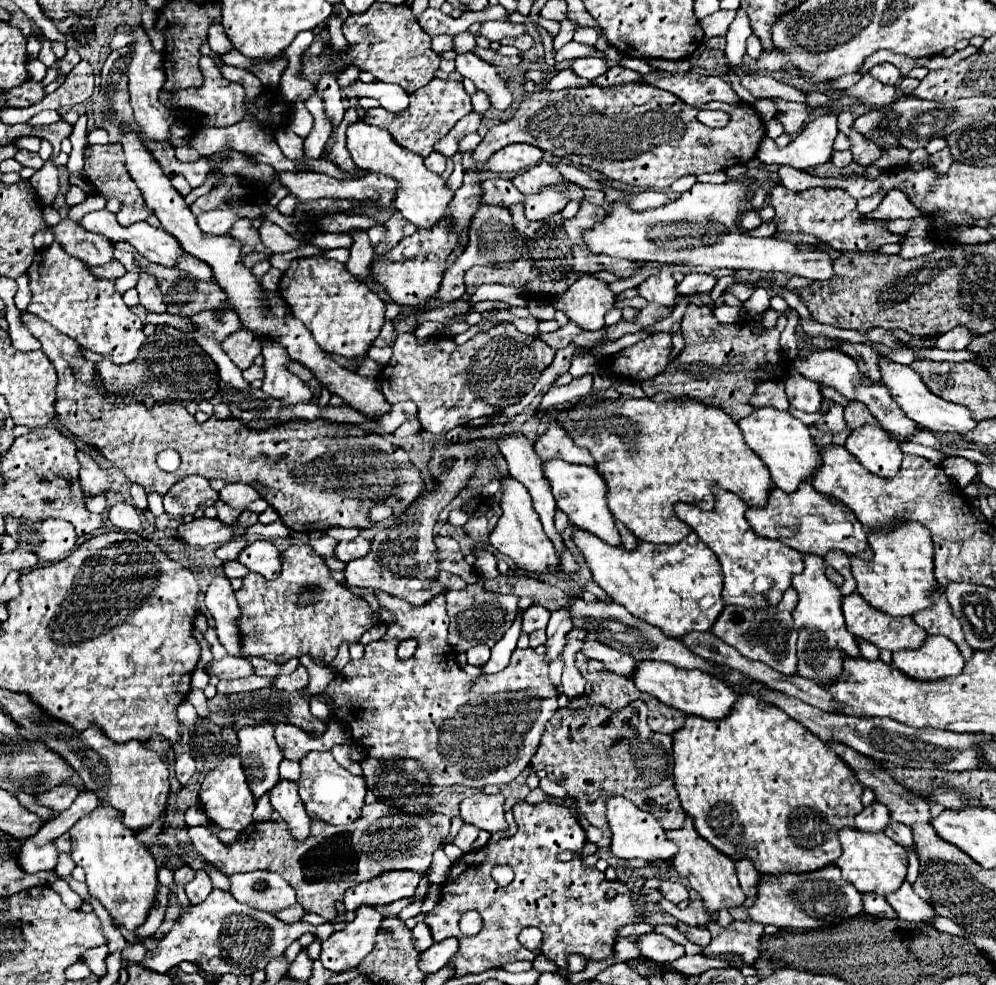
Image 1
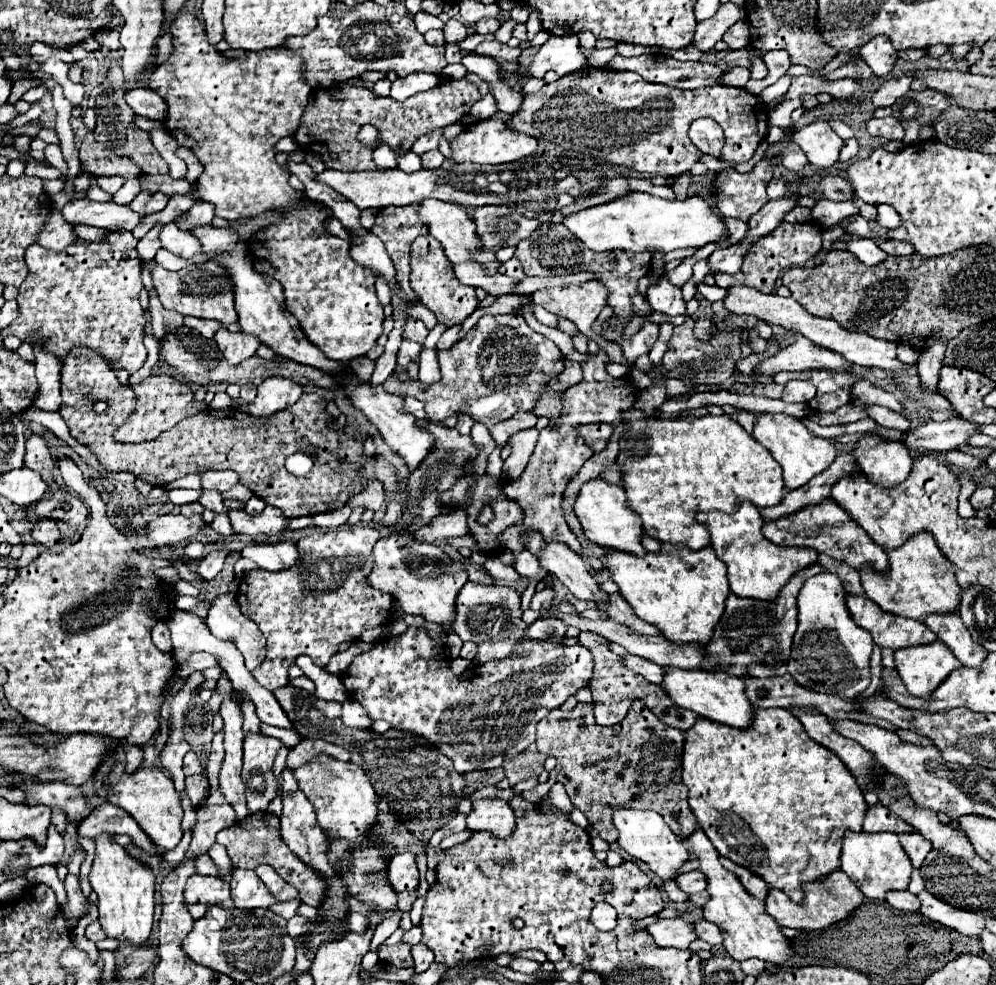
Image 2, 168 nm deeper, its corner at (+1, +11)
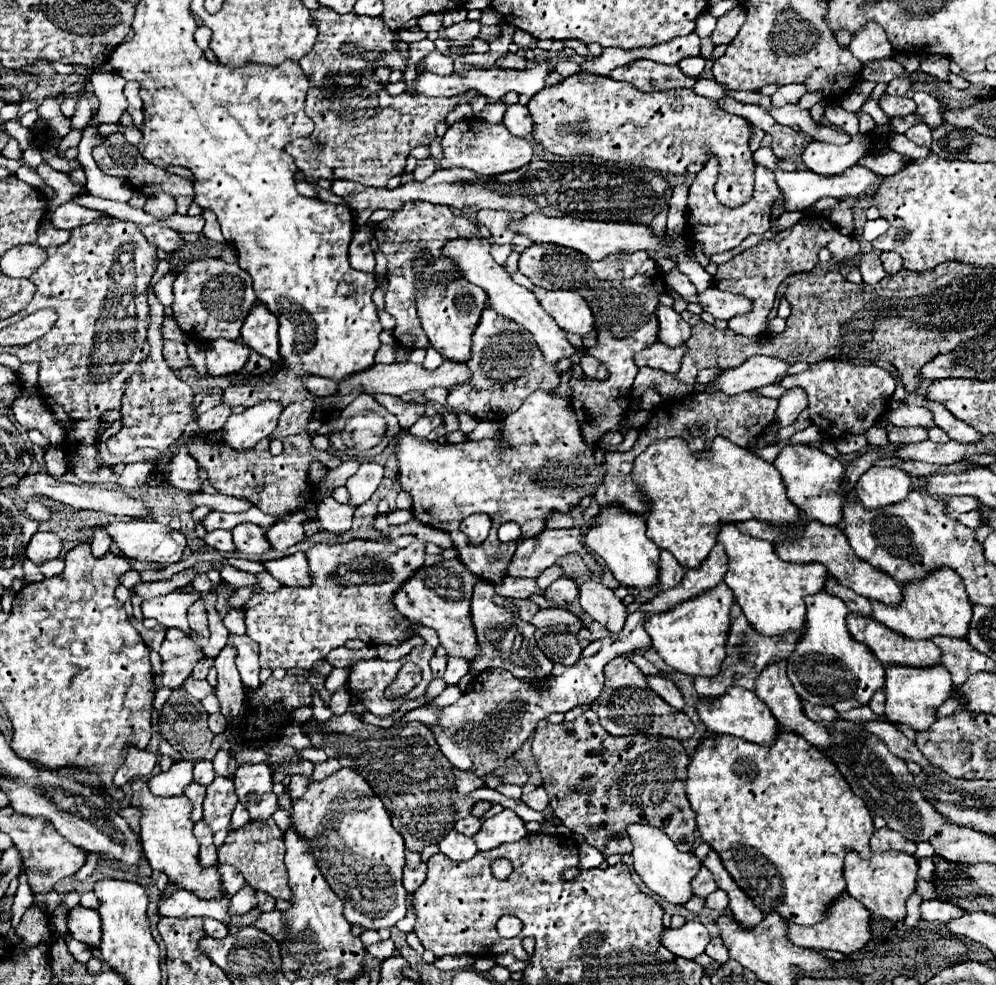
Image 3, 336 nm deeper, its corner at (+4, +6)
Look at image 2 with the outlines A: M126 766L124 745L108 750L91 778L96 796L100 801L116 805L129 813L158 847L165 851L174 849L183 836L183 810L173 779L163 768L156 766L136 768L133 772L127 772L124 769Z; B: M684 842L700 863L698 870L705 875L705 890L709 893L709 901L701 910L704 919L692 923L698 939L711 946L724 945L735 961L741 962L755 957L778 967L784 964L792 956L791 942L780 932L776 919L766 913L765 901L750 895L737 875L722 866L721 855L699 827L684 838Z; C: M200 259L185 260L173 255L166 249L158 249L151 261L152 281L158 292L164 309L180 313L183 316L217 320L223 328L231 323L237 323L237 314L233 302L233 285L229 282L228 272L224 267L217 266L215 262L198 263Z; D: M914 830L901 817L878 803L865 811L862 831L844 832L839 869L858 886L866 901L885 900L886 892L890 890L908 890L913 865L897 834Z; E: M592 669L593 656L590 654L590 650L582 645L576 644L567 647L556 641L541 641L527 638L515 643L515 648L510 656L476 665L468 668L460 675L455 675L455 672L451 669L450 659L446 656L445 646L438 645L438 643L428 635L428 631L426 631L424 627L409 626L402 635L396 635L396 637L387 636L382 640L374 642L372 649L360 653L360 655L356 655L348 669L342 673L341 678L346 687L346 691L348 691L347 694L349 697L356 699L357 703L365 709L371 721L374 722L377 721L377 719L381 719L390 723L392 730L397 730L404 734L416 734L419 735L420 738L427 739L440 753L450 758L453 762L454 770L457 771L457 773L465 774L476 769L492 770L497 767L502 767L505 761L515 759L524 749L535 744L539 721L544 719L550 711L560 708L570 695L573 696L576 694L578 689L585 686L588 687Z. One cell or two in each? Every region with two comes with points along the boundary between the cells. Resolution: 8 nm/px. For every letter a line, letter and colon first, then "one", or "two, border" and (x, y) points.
A: one
B: two, border (703, 919), (712, 922), (719, 929), (722, 943)
C: two, border (153, 261), (158, 262), (169, 270), (177, 270), (187, 264), (191, 265)
D: two, border (863, 830), (889, 830), (897, 833)
E: one

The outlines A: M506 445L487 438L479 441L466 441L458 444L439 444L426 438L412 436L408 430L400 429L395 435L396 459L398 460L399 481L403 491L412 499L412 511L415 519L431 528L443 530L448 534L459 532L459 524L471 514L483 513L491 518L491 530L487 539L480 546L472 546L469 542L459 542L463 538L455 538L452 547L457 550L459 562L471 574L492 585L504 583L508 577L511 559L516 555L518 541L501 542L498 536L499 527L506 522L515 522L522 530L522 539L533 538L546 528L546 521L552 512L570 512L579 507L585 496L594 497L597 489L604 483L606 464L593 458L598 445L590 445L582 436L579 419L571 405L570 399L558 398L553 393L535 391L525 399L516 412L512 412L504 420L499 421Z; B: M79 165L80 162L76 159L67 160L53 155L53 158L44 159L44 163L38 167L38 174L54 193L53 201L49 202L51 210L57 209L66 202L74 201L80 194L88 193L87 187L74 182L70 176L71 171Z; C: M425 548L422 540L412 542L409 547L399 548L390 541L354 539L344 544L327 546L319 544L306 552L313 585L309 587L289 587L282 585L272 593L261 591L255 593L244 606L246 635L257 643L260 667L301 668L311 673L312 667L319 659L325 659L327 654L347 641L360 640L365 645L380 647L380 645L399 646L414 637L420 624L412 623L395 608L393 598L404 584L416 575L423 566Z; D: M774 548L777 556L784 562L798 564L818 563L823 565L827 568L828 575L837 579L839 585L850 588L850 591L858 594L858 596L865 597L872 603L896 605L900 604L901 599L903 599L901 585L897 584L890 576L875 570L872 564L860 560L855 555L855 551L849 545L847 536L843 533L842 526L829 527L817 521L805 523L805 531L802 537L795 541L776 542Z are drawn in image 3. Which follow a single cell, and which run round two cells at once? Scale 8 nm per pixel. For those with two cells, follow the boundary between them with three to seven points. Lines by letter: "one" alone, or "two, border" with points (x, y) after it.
A: one
B: two, border (43, 163), (47, 163), (54, 169), (69, 174)
C: one
D: one

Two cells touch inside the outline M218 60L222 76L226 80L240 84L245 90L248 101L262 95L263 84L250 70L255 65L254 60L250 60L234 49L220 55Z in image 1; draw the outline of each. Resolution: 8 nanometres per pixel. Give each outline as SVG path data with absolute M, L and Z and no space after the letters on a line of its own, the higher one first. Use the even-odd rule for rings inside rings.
M234 49L220 55L218 60L222 61L226 65L235 66L244 70L250 70L255 65L254 60L250 60L246 56L243 56L241 52Z
M219 61L219 65L221 74L226 80L230 80L242 86L248 101L261 96L262 92L264 92L261 80L259 80L251 70L244 70L235 66L226 65L222 61Z

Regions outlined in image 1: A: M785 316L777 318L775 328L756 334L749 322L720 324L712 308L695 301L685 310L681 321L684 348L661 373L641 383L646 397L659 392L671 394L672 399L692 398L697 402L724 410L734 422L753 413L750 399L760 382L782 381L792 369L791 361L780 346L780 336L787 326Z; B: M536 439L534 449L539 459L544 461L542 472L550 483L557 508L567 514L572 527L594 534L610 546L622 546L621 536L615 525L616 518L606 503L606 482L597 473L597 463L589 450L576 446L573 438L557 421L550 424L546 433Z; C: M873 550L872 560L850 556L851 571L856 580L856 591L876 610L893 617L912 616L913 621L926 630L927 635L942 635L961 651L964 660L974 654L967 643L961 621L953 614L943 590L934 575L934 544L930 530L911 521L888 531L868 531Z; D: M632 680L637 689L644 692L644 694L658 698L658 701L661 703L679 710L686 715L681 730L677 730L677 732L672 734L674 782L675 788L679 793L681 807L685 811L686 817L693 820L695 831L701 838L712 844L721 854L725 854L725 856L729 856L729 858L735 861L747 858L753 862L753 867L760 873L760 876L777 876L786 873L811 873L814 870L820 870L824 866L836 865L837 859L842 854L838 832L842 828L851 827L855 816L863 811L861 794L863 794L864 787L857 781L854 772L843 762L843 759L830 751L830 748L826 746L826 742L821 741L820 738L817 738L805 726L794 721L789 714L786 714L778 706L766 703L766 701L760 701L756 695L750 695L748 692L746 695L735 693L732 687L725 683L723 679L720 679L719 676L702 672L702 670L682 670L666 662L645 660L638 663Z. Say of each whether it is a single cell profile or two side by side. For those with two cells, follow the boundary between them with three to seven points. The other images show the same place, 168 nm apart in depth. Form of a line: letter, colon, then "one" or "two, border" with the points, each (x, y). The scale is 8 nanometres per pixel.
A: one
B: two, border (544, 461), (557, 458), (571, 463), (589, 465), (595, 469)
C: two, border (940, 589), (930, 597), (932, 603), (929, 607), (921, 609), (912, 616)
D: two, border (739, 693), (728, 714), (719, 720), (706, 719), (698, 715), (686, 715)

